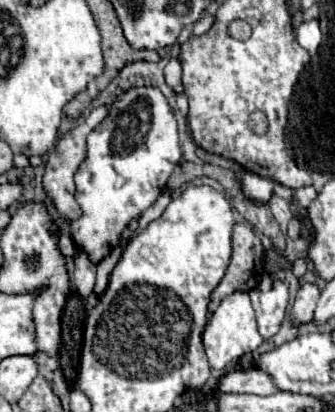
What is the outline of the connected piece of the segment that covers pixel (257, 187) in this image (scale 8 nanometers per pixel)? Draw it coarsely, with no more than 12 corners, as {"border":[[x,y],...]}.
{"border":[[245,171],[243,191],[247,197],[267,203],[273,181]]}

